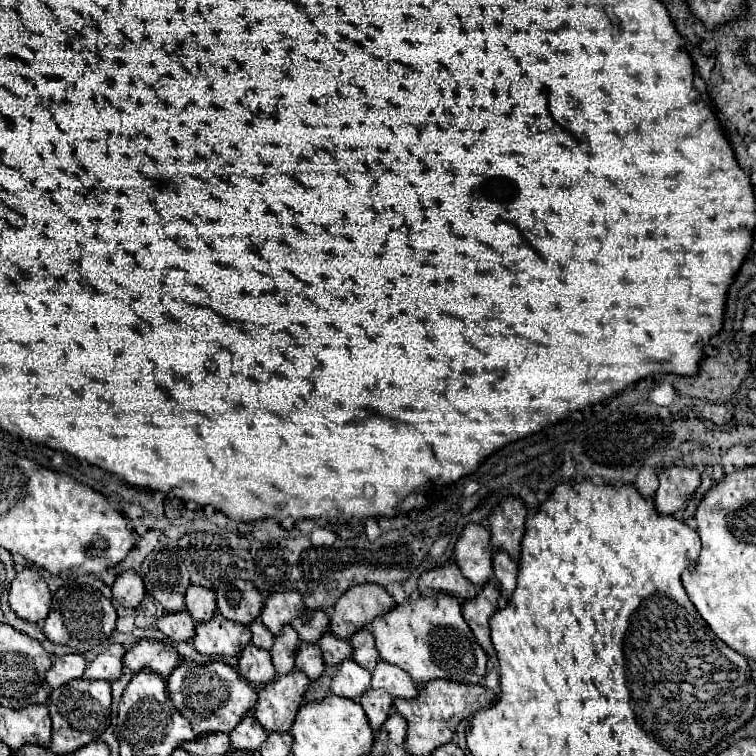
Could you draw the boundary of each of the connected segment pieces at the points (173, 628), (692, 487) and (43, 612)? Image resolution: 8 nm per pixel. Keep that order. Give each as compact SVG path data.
M182 610L178 614L164 614L162 618L158 618L156 628L174 642L186 642L186 640L192 640L196 626L194 626L194 620L190 618L190 614L186 614L186 610Z
M668 468L660 476L660 488L654 496L656 510L662 516L682 512L690 498L694 496L696 488L700 486L700 474L694 468Z
M24 568L16 574L10 584L10 608L12 612L28 622L40 624L50 612L52 594L40 568Z

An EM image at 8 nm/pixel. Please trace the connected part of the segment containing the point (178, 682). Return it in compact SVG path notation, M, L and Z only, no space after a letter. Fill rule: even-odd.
M184 660L170 674L166 688L176 710L192 724L196 736L212 734L212 732L230 734L240 724L244 714L250 712L258 702L256 686L246 682L232 666L218 660L208 664Z

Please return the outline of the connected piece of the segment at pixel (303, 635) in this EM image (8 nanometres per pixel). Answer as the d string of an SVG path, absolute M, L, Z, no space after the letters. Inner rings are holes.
M306 610L302 618L296 618L292 622L292 628L298 632L300 640L306 644L314 644L322 638L324 632L328 632L328 614L324 610Z

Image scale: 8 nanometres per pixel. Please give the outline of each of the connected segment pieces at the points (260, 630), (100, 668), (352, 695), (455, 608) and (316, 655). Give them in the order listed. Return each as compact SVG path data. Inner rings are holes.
M254 622L254 626L250 626L252 632L252 644L262 648L262 650L270 650L274 644L274 636L270 634L270 630L266 630L266 626L262 626L262 622Z
M122 646L122 650L118 650L118 656L106 652L106 654L100 654L96 656L86 672L84 672L84 678L86 680L108 680L108 682L114 682L118 680L124 672L122 672L122 656L126 654L126 648Z
M344 660L330 688L336 696L358 700L370 688L370 672L362 670L354 660Z
M438 594L438 598L410 596L406 604L396 606L390 614L372 622L372 636L380 658L406 670L416 684L426 684L438 678L480 684L486 674L488 656L462 618L458 598L446 598L446 594Z
M300 644L298 654L296 654L296 668L302 670L310 680L318 680L324 672L324 660L322 660L322 650L318 644L306 646Z

